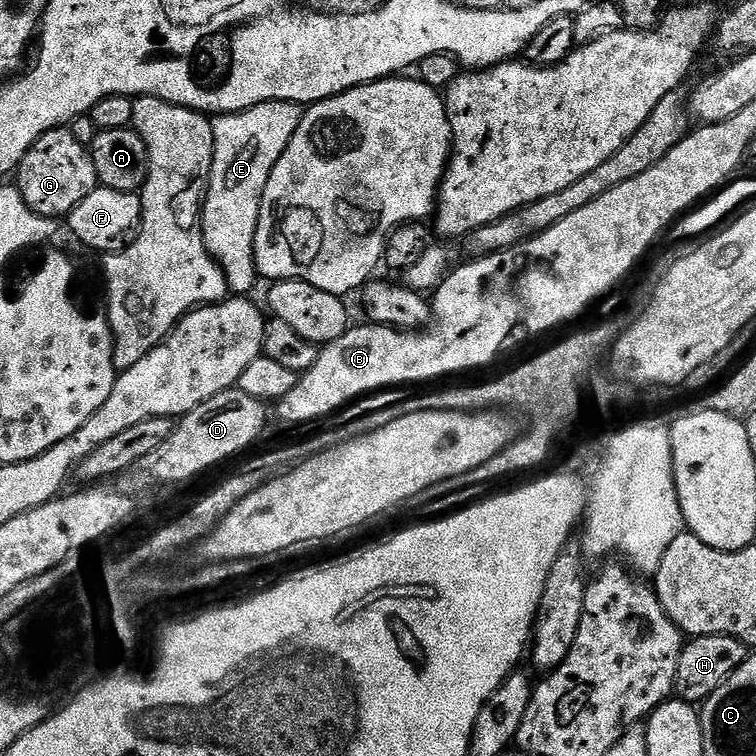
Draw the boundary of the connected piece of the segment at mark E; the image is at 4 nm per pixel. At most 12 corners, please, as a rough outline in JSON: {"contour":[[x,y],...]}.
{"contour":[[275,100],[212,120],[206,250],[229,293],[258,281],[266,182],[300,125]]}

